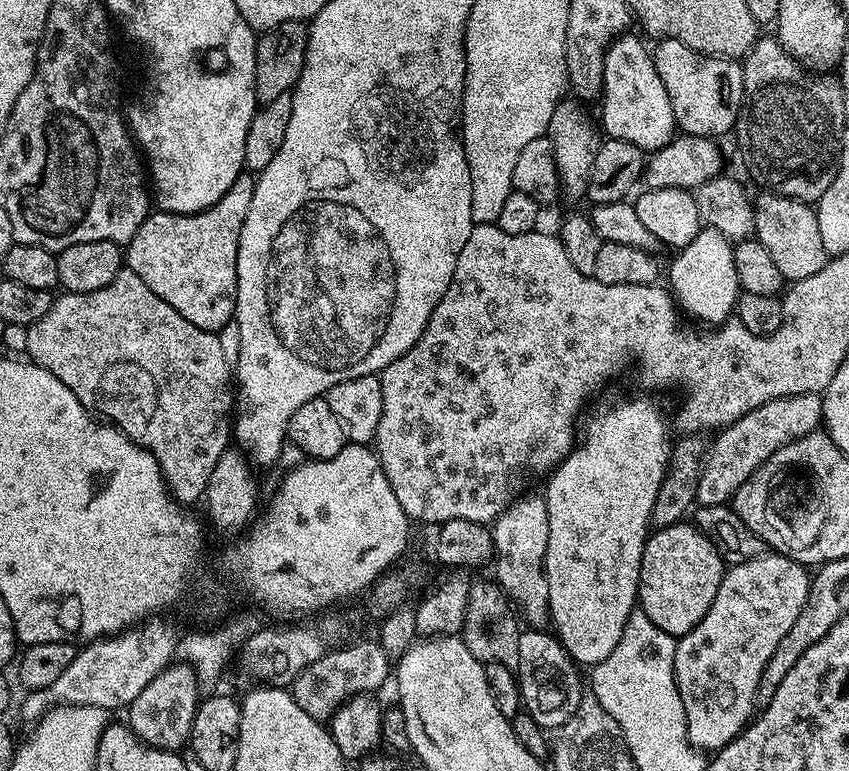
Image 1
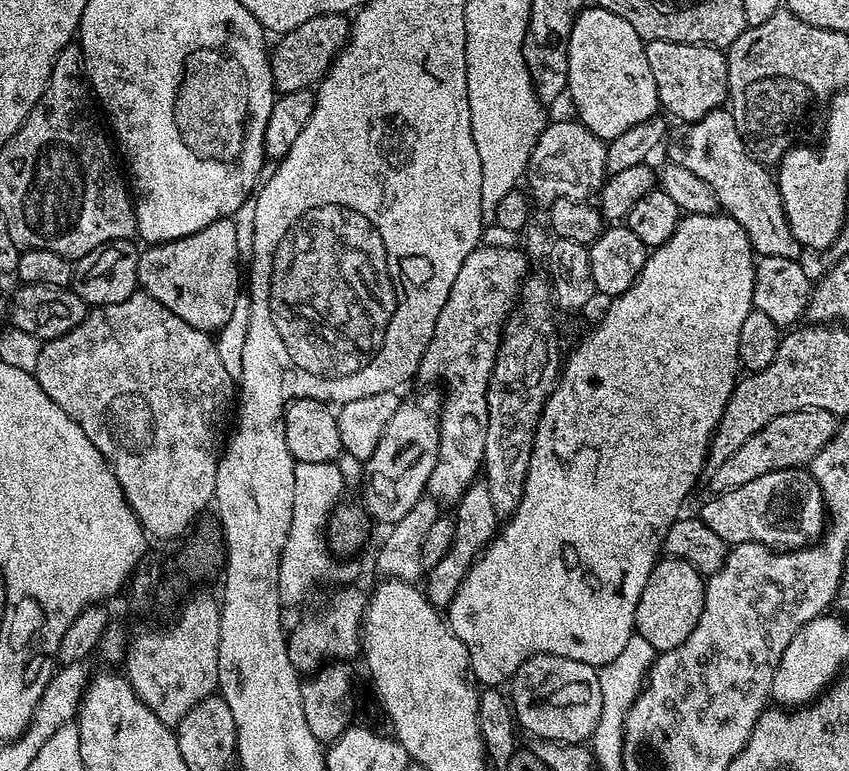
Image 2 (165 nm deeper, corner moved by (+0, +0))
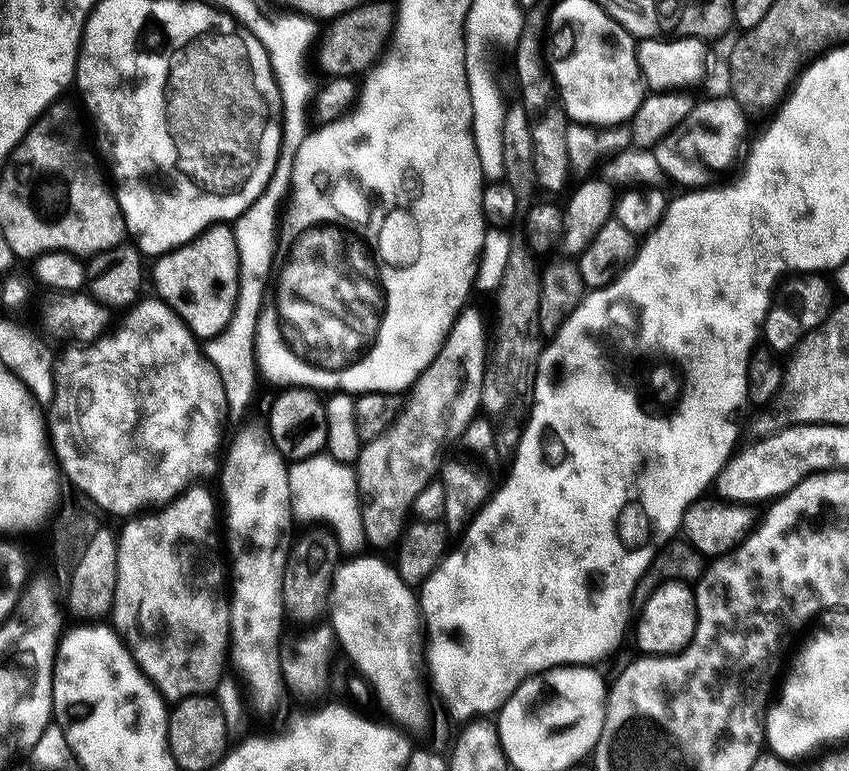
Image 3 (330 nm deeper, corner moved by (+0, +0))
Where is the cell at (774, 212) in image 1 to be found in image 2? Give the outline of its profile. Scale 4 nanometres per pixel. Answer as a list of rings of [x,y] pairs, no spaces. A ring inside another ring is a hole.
[[[717,110],[697,120],[677,123],[666,137],[667,148],[667,159],[671,163],[686,166],[686,170],[698,174],[702,182],[710,185],[720,208],[742,226],[752,243],[753,253],[793,258],[801,255],[802,245],[788,225],[777,181],[765,165],[744,151],[731,111]]]

